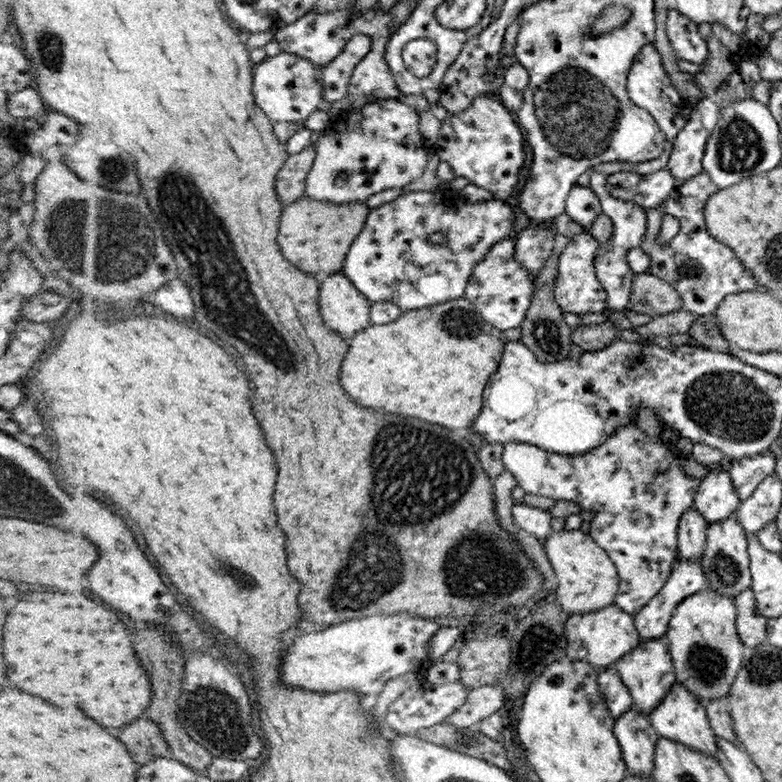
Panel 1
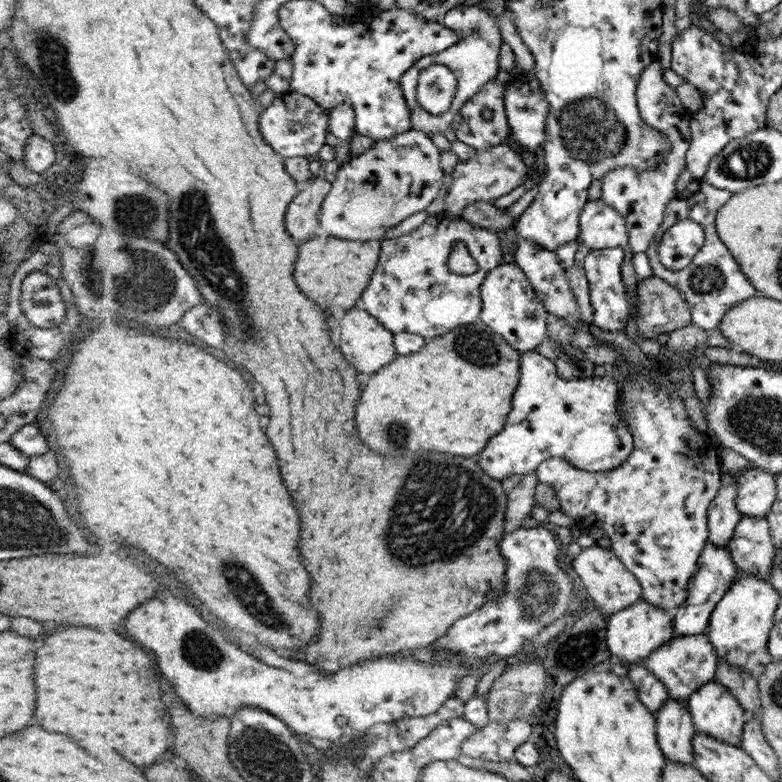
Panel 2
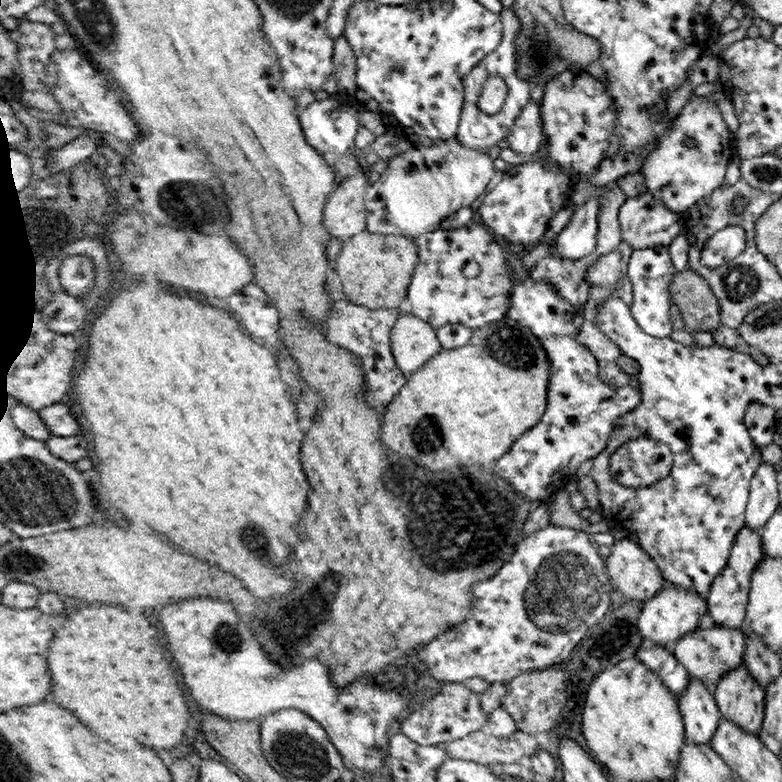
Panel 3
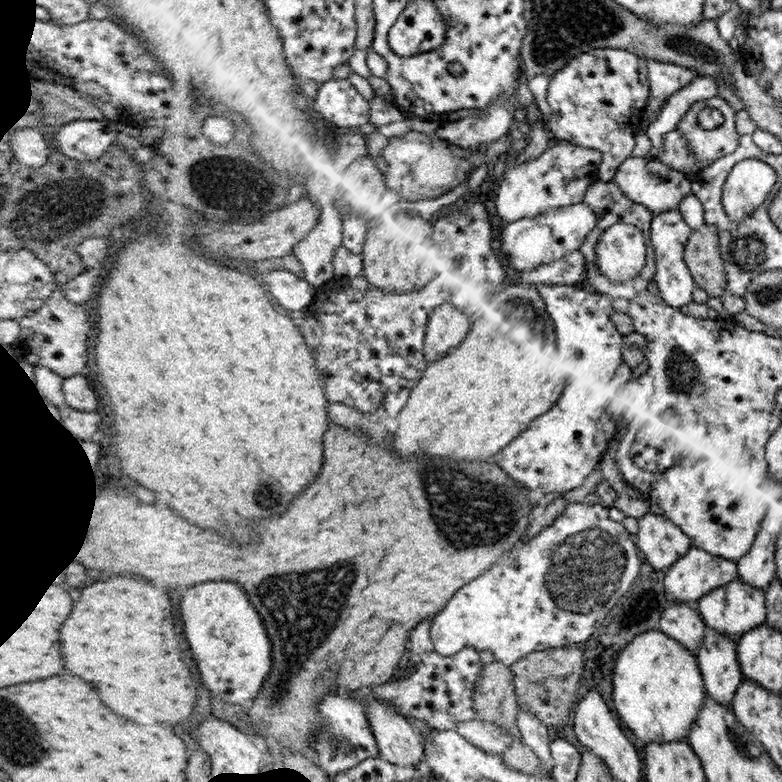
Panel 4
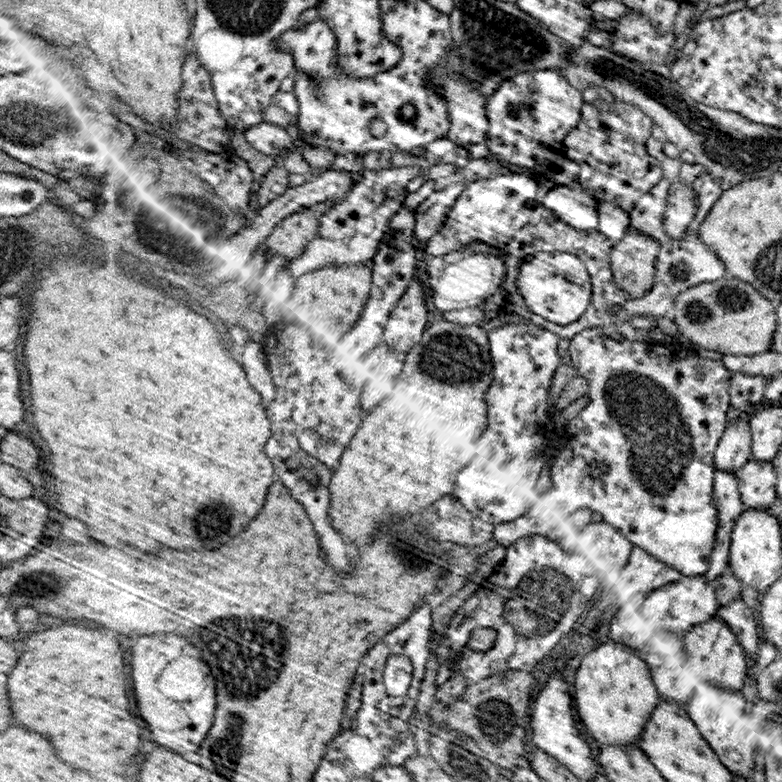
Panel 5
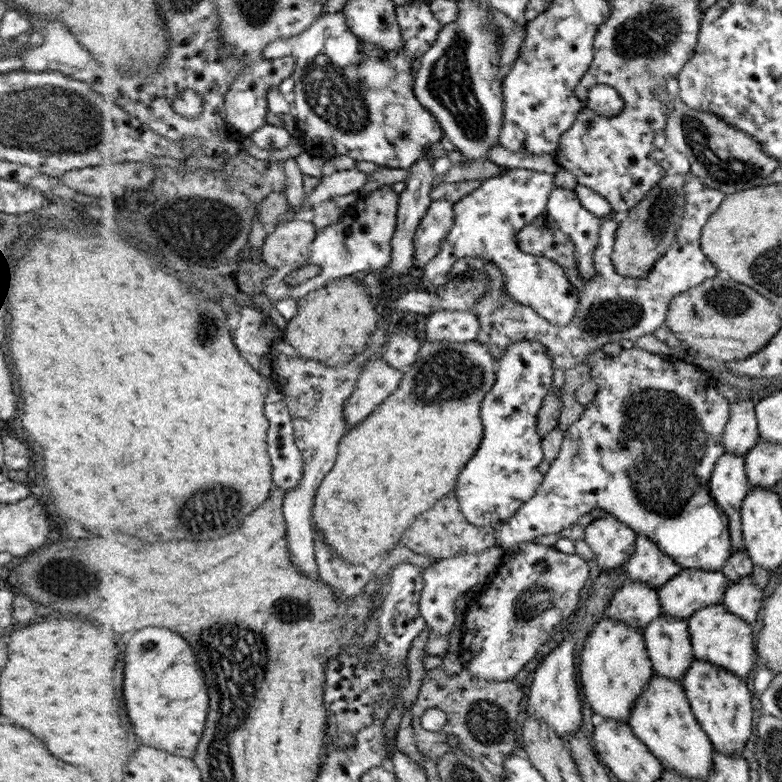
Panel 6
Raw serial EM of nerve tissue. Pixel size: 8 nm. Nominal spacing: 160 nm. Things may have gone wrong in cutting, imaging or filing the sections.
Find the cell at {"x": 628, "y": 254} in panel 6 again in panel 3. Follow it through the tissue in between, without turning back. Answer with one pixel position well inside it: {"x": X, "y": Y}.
{"x": 700, "y": 308}

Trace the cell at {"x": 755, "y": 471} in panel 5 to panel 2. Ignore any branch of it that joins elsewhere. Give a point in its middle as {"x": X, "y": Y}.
{"x": 752, "y": 545}

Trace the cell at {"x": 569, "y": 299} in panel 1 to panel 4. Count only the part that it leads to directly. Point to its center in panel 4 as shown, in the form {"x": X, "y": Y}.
{"x": 669, "y": 234}

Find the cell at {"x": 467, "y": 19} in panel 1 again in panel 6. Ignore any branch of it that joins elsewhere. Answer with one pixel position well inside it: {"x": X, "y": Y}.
{"x": 342, "y": 84}

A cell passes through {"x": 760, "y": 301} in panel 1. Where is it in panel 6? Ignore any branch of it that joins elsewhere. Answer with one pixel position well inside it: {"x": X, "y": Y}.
{"x": 726, "y": 320}

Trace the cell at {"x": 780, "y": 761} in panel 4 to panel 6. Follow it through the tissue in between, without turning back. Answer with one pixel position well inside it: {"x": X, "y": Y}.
{"x": 724, "y": 707}

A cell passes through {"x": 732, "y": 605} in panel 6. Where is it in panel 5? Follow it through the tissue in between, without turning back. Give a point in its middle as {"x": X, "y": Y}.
{"x": 741, "y": 619}

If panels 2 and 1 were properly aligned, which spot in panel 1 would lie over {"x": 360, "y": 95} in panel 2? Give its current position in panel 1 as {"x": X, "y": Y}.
{"x": 350, "y": 69}

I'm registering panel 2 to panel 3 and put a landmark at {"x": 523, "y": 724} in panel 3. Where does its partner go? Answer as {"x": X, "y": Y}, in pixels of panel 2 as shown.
{"x": 499, "y": 727}

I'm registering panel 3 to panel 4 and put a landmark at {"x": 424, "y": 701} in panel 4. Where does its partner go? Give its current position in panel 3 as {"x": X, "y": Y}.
{"x": 402, "y": 724}

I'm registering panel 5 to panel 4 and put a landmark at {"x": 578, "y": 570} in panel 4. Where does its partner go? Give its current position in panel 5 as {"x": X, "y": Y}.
{"x": 530, "y": 597}

